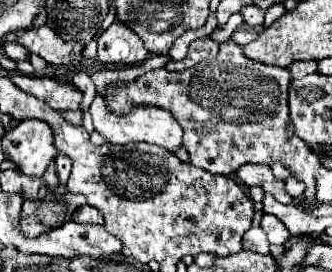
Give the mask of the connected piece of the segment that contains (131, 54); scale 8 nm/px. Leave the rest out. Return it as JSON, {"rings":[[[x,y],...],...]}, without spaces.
{"rings":[[[114,21],[98,39],[98,61],[104,65],[134,65],[148,59],[146,47],[130,29]]]}

